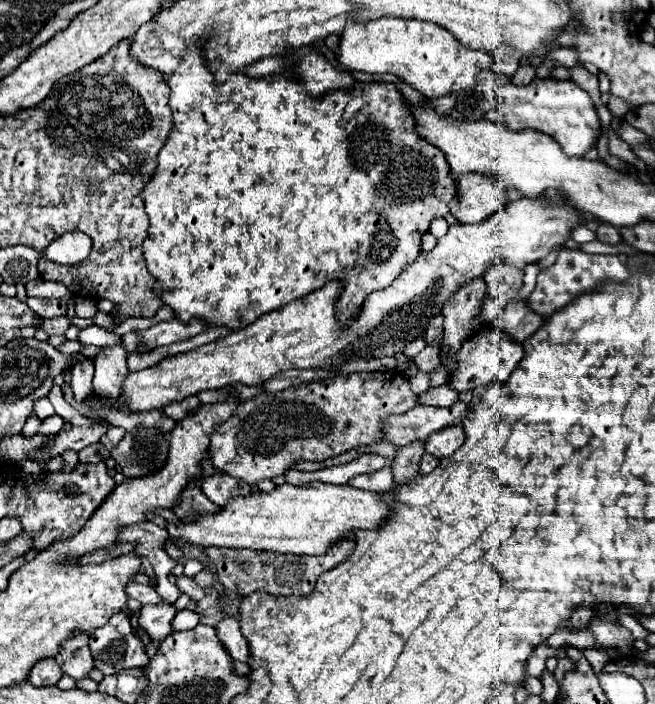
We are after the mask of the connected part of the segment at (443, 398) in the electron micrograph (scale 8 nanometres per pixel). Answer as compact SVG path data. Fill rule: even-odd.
M447 384L437 386L437 388L429 388L427 392L419 394L419 404L421 406L439 406L439 408L449 408L451 404L457 402L457 392L447 388Z

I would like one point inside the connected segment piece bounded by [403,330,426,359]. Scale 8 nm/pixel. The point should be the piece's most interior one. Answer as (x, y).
(414, 347)

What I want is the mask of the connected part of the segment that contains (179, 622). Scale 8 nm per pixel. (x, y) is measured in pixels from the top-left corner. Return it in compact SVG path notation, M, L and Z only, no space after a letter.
M187 609L177 611L172 628L174 632L191 630L199 624L200 616Z

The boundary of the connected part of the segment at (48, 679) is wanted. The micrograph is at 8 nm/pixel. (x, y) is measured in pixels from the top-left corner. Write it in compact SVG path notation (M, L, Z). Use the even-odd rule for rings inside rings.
M55 658L51 660L39 660L39 664L35 664L35 668L31 668L29 672L29 682L33 686L53 686L57 684L57 680L61 678L61 668L55 662Z

